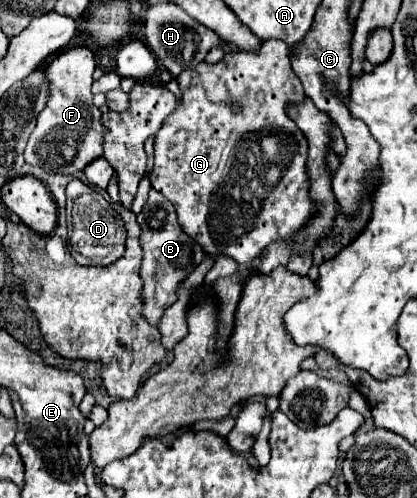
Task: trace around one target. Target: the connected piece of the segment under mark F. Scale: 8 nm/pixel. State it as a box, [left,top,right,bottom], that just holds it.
[24,47,104,175]

